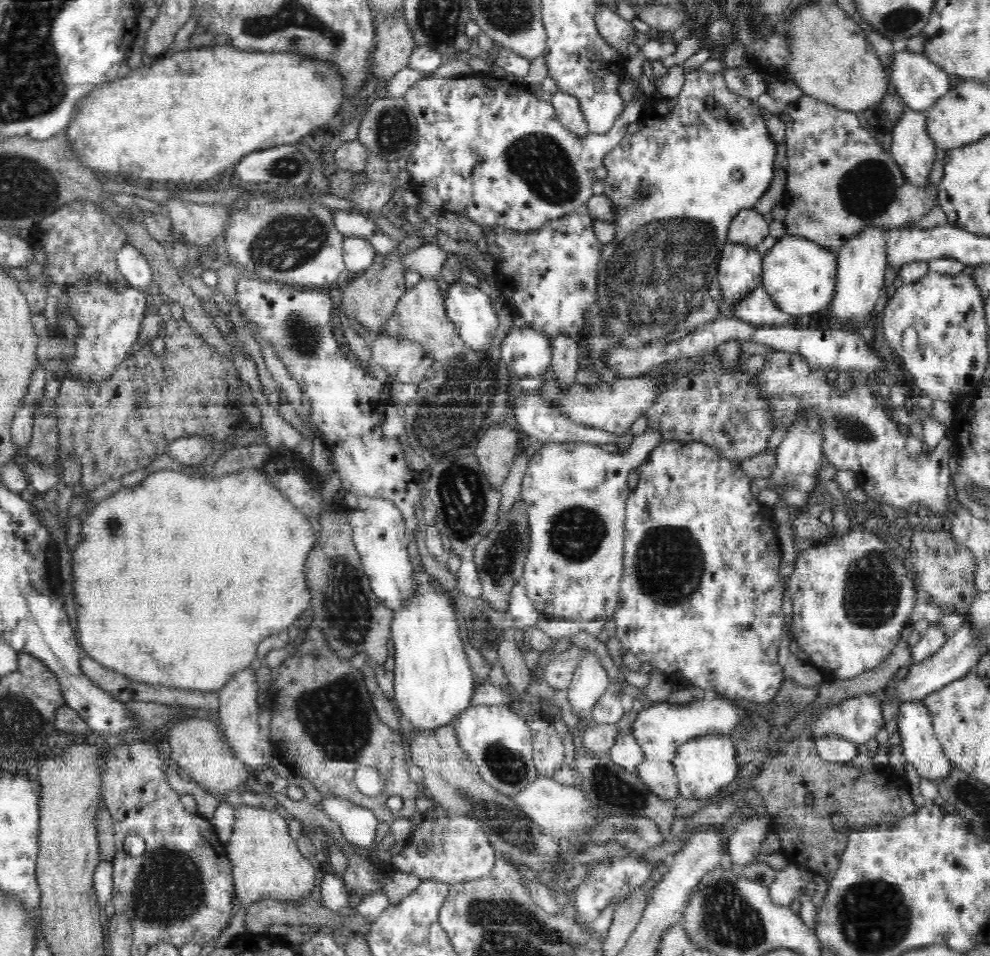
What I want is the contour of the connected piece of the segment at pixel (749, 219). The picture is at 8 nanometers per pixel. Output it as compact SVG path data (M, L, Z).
M754 208L741 210L730 224L727 241L755 248L769 235L769 223L770 219Z

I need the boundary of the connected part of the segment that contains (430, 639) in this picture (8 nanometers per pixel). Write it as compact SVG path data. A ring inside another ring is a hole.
M425 568L418 574L418 581L420 581L418 598L408 608L393 611L389 638L394 644L393 687L395 694L393 698L406 719L412 723L416 735L424 735L450 725L469 709L472 706L475 685L472 677L473 671L464 651L464 642L460 637L460 626L450 597L442 594L438 591L438 587L432 585L434 578L426 572Z

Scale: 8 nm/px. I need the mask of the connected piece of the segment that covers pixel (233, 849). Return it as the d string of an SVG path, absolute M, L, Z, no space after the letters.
M240 806L236 810L236 826L225 846L227 858L231 861L235 884L235 900L242 908L252 906L258 900L301 900L311 895L316 872L314 866L298 851L295 840L288 836L286 820L270 810Z

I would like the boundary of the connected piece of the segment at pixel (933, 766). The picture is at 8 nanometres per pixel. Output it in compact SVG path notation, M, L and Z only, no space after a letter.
M924 701L904 702L899 708L896 720L906 761L913 764L921 778L936 783L944 781L953 773L953 766L950 759L945 756L945 752L942 751L942 746L934 733L932 716L924 705Z

